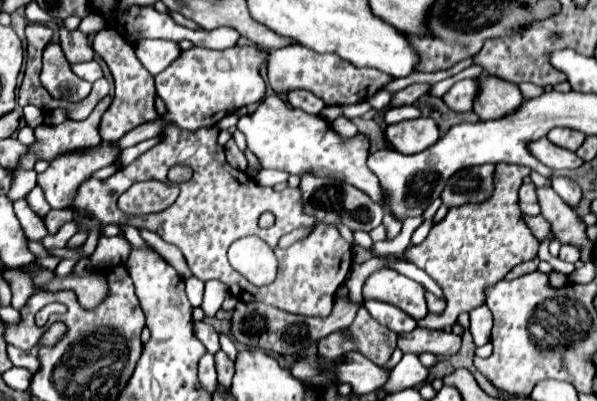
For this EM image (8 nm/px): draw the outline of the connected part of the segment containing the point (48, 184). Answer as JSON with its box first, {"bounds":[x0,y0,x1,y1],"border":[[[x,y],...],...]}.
{"bounds":[37,142,121,208],"border":[[[101,142],[95,148],[87,148],[87,150],[73,150],[73,152],[65,152],[63,156],[57,156],[51,166],[37,176],[37,184],[43,188],[45,198],[49,202],[51,208],[69,208],[69,200],[73,198],[77,186],[89,178],[95,170],[105,168],[109,164],[115,164],[121,156],[121,148],[117,148],[117,142]]]}

